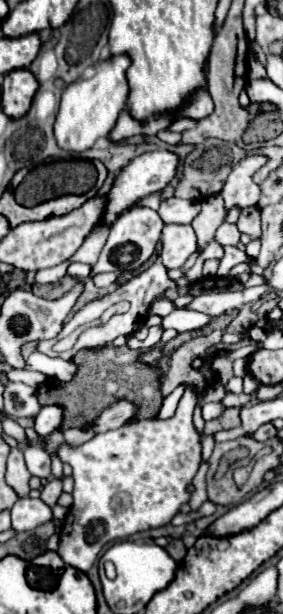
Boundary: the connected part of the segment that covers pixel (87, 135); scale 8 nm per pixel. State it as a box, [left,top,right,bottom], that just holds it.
[54,56,130,152]

